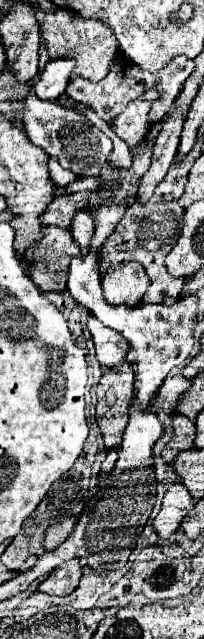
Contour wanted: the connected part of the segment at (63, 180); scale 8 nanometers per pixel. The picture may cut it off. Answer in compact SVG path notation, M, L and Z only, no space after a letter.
M55 158L49 160L49 176L51 176L51 180L53 180L57 186L67 186L69 182L73 182L73 180L77 178L75 172L65 170Z

